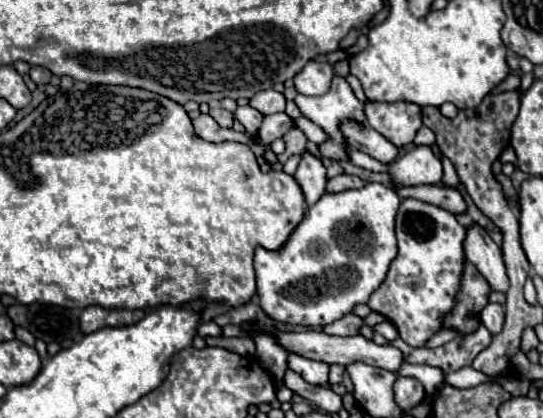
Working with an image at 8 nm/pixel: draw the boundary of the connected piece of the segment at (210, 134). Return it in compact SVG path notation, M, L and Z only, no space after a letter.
M200 114L198 118L192 120L192 126L194 126L196 136L200 136L206 142L220 143L232 140L232 142L244 143L250 147L256 157L263 156L266 151L266 147L251 142L246 134L236 132L232 128L218 126L218 122L210 114Z

